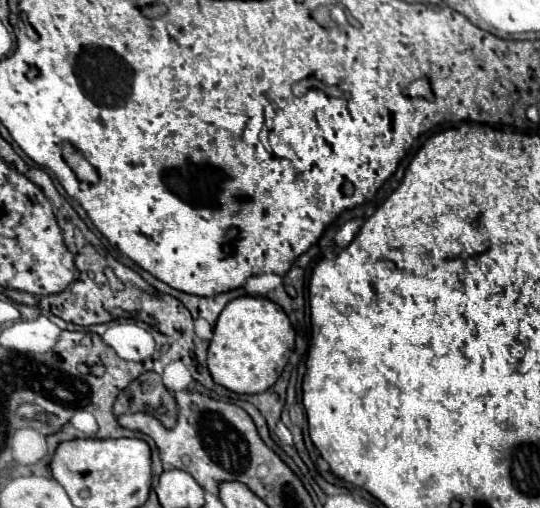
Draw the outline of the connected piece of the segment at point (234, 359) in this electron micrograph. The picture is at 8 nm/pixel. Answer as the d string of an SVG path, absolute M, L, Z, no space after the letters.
M241 296L231 300L217 318L207 352L207 368L213 380L237 394L259 394L269 390L289 362L295 330L283 308L263 296Z

